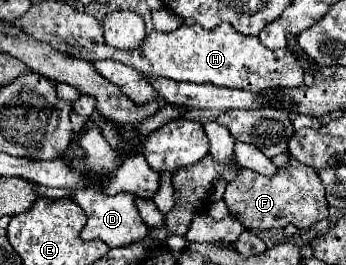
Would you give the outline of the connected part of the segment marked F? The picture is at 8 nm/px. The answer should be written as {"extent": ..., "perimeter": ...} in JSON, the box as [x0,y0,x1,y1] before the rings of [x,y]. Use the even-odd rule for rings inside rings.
{"extent":[223,157,329,229],"perimeter":[[[293,157],[289,167],[279,169],[279,173],[271,179],[251,169],[241,169],[237,179],[225,187],[223,201],[227,203],[231,215],[241,221],[247,229],[283,229],[289,223],[299,229],[309,229],[329,215],[325,191],[319,183],[315,169],[299,163]]]}

